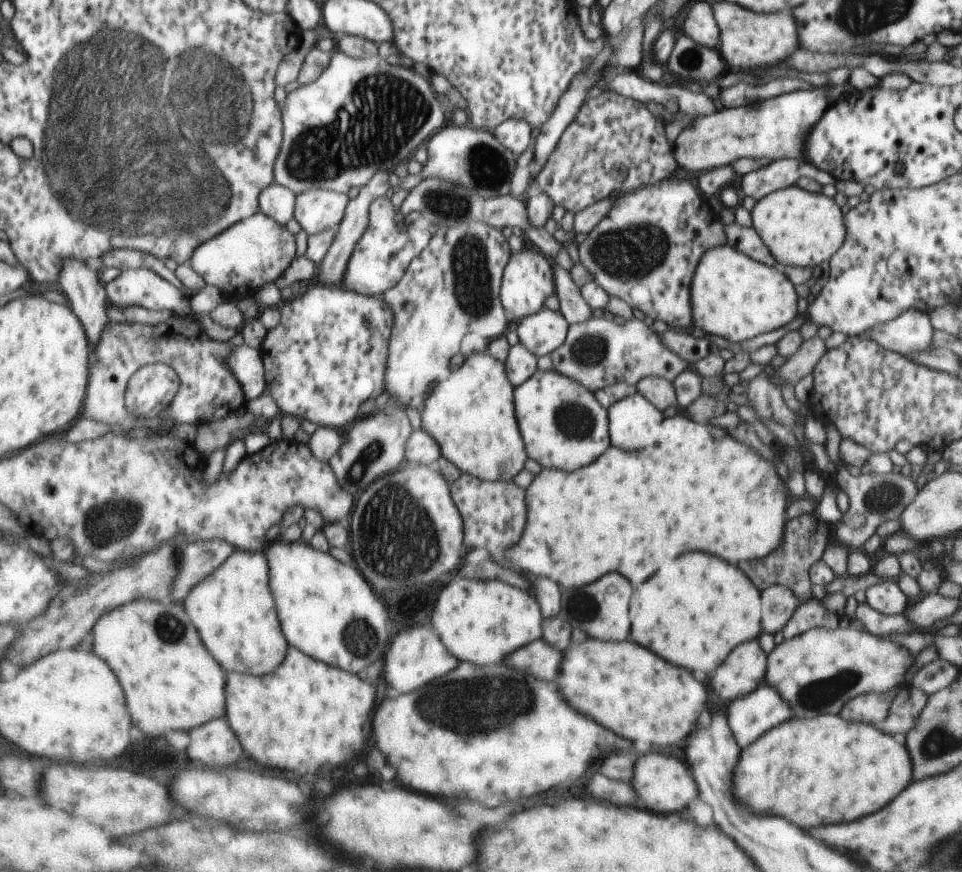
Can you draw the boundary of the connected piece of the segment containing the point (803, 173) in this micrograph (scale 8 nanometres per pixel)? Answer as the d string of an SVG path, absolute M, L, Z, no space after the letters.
M783 158L741 176L739 186L745 197L757 202L771 192L794 186L802 177L816 181L820 186L835 185L837 182L827 172L819 171L803 158Z

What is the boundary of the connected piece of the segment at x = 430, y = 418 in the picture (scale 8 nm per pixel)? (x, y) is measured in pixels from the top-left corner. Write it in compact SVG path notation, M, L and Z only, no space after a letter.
M485 351L471 353L465 358L463 365L447 374L442 385L435 388L432 396L424 401L420 412L420 430L428 433L438 443L440 457L448 459L461 473L481 481L511 481L521 472L527 458L513 409L514 388L507 376L504 362L492 358Z

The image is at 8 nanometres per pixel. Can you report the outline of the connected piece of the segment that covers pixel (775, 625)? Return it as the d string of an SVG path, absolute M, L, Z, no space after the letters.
M782 585L765 588L762 591L762 600L762 629L771 635L783 629L799 604L796 597Z

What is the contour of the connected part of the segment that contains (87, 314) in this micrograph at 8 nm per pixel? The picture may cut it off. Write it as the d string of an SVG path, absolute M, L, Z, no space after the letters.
M66 259L59 284L61 285L67 304L69 304L84 325L92 351L91 356L93 357L93 353L96 352L98 345L102 342L104 333L110 326L109 314L107 314L110 302L106 286L100 280L100 267L83 263L82 261L75 261L74 259Z

